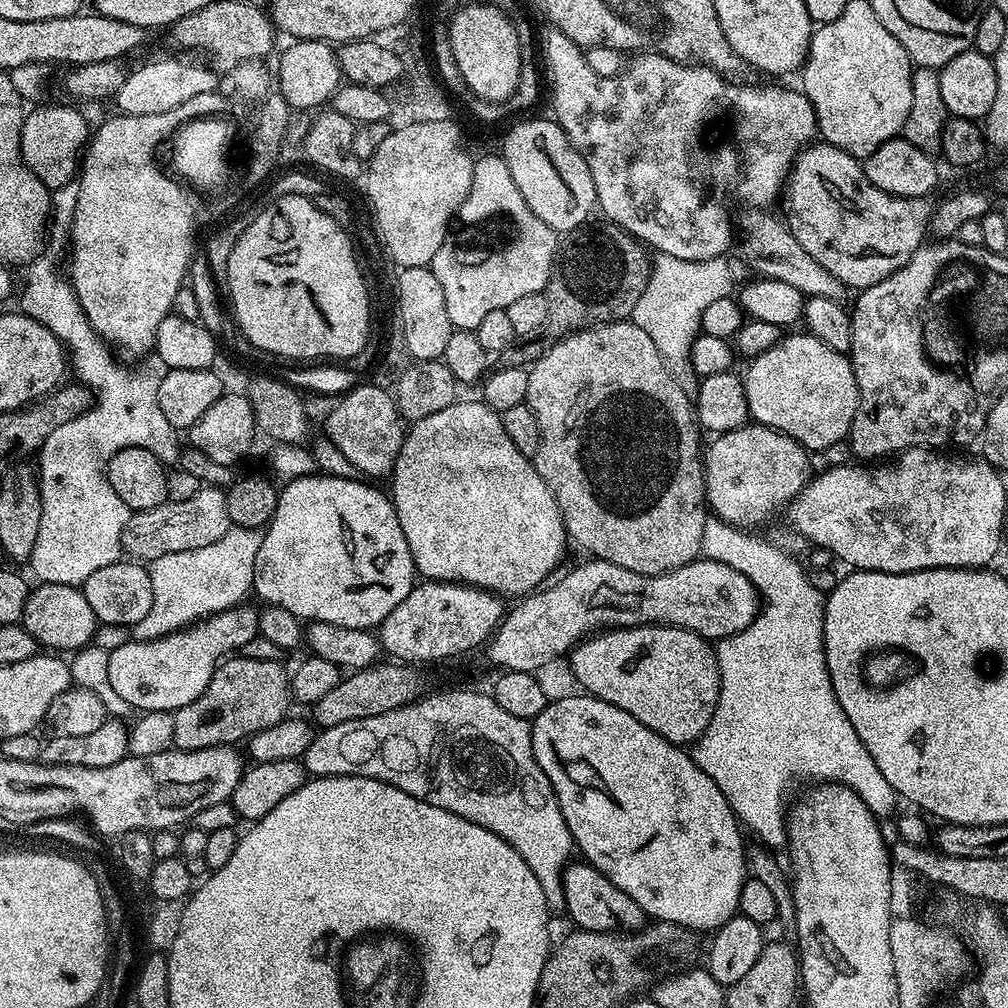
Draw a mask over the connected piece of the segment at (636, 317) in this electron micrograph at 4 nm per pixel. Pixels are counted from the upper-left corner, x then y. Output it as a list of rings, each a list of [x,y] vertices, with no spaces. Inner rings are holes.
[[[657,255],[651,261],[652,274],[647,280],[647,288],[630,317],[631,323],[645,331],[654,341],[654,346],[658,346],[658,354],[662,354],[670,374],[674,374],[678,386],[682,386],[689,398],[695,397],[700,388],[701,377],[697,376],[692,365],[692,343],[701,335],[703,315],[708,306],[733,291],[732,268],[728,265],[728,259],[727,255],[709,260]]]

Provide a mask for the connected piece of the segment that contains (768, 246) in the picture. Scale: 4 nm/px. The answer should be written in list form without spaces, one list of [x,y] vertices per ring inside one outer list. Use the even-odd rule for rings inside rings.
[[[743,207],[742,216],[738,218],[738,224],[744,227],[744,256],[757,268],[761,277],[778,282],[786,282],[794,286],[806,298],[809,296],[821,296],[831,300],[843,301],[846,295],[844,283],[841,282],[826,266],[818,266],[802,246],[798,246],[798,238],[794,238],[792,229],[783,219],[778,220],[771,211],[756,207]]]

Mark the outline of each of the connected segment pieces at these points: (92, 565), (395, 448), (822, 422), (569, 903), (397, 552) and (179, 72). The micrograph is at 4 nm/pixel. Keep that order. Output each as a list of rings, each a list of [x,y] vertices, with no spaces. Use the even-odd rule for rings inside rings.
[[[48,264],[41,266],[37,272],[32,272],[28,276],[28,285],[24,288],[24,293],[20,296],[20,304],[18,304],[19,311],[24,315],[34,318],[38,322],[42,322],[42,326],[46,326],[58,339],[64,341],[67,351],[70,353],[70,364],[76,367],[76,372],[81,381],[89,389],[94,390],[95,403],[89,407],[88,411],[80,417],[79,420],[71,420],[66,422],[66,426],[63,431],[70,434],[71,432],[84,431],[84,445],[81,446],[76,440],[60,440],[53,438],[44,443],[43,448],[39,449],[38,457],[40,456],[40,474],[38,473],[38,485],[39,492],[41,494],[42,504],[42,518],[41,526],[38,529],[37,541],[34,542],[33,552],[30,557],[30,565],[36,571],[36,580],[45,584],[74,584],[82,586],[86,582],[86,578],[90,578],[90,574],[94,574],[94,570],[102,570],[102,566],[110,566],[117,563],[122,556],[122,534],[124,533],[124,527],[128,525],[128,517],[130,515],[130,509],[126,506],[126,502],[122,502],[122,498],[118,498],[118,494],[114,494],[114,486],[110,486],[108,481],[108,463],[110,458],[114,458],[114,454],[118,454],[123,448],[130,448],[133,446],[156,446],[163,436],[173,435],[174,430],[170,426],[170,422],[166,422],[166,414],[162,414],[162,410],[158,406],[158,386],[160,385],[160,379],[165,374],[165,369],[161,367],[159,363],[153,362],[145,366],[141,372],[131,372],[128,368],[123,368],[118,361],[112,357],[113,349],[109,347],[105,341],[101,340],[96,335],[96,331],[90,326],[90,322],[86,318],[86,314],[82,310],[79,298],[76,297],[76,292],[73,290],[71,283],[67,279],[64,280],[58,273],[52,272],[52,268]]]
[[[371,382],[361,383],[359,386],[350,389],[348,392],[345,392],[343,395],[339,397],[335,402],[336,405],[333,406],[332,409],[328,412],[328,432],[326,432],[327,439],[331,440],[331,442],[338,448],[338,450],[342,450],[342,453],[346,455],[346,457],[350,460],[350,462],[354,462],[354,466],[358,466],[363,475],[368,478],[372,478],[369,476],[384,476],[384,478],[391,477],[395,466],[396,459],[400,456],[400,451],[402,450],[402,446],[404,445],[404,438],[406,435],[406,424],[402,419],[400,412],[396,408],[396,397],[393,395],[391,391],[387,388],[380,388],[377,384],[373,384]]]
[[[807,334],[785,335],[780,343],[751,361],[748,373],[743,373],[746,402],[751,419],[765,424],[803,444],[809,450],[827,450],[841,443],[851,433],[854,414],[860,405],[858,382],[854,378],[851,359],[838,350],[830,350],[826,342]]]
[[[587,862],[569,863],[564,870],[564,875],[560,878],[560,885],[564,891],[563,911],[568,911],[568,916],[573,920],[577,929],[586,932],[638,932],[645,927],[646,913],[642,910],[642,906],[638,906],[638,902],[634,902],[634,898],[630,898],[630,894],[626,894],[626,890],[622,890],[618,886],[614,886],[614,882],[610,882],[610,878],[606,878],[606,874],[602,874],[597,868],[592,867]]]
[[[309,474],[298,476],[295,480],[289,480],[283,485],[285,488],[281,487],[279,489],[276,498],[276,509],[272,519],[268,521],[263,529],[258,558],[256,559],[254,592],[264,596],[263,603],[265,605],[275,606],[282,610],[290,610],[290,614],[299,616],[301,621],[304,622],[320,621],[322,623],[333,623],[334,626],[372,630],[388,617],[390,610],[394,610],[394,606],[398,606],[398,602],[402,602],[402,598],[406,598],[406,594],[410,594],[410,590],[417,583],[418,573],[414,558],[410,554],[410,546],[406,542],[406,534],[402,534],[402,526],[398,522],[396,505],[392,503],[385,493],[383,496],[378,489],[371,488],[366,483],[368,482],[363,479],[347,480],[346,478],[327,474]]]
[[[156,60],[142,65],[134,72],[129,71],[114,97],[121,113],[129,116],[155,114],[166,108],[174,108],[180,100],[196,98],[199,94],[217,91],[220,87],[219,73],[210,66],[194,66],[180,60]]]

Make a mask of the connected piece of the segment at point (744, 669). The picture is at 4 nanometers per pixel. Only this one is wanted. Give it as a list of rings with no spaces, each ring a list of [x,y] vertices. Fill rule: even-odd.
[[[708,518],[705,519],[702,526],[702,546],[700,551],[703,559],[713,560],[714,562],[726,562],[726,566],[734,566],[734,570],[738,570],[738,574],[746,574],[746,578],[750,578],[750,582],[762,597],[762,607],[760,614],[754,618],[754,622],[750,626],[746,626],[746,630],[742,630],[733,636],[728,636],[725,640],[721,640],[715,645],[716,661],[720,664],[720,702],[716,705],[714,714],[710,718],[710,726],[706,726],[706,730],[700,735],[700,739],[691,745],[690,755],[696,765],[716,783],[718,790],[722,790],[726,802],[730,802],[730,806],[741,825],[747,831],[749,828],[760,839],[757,841],[761,845],[776,850],[779,844],[781,847],[786,840],[786,813],[790,808],[788,791],[795,784],[802,783],[803,780],[812,780],[808,782],[839,782],[845,784],[847,788],[853,788],[862,798],[862,802],[866,802],[868,809],[878,818],[885,818],[884,816],[888,815],[891,817],[897,811],[896,803],[898,803],[898,797],[890,786],[890,782],[886,782],[886,777],[882,774],[882,770],[878,770],[878,766],[874,762],[874,758],[870,756],[870,750],[866,750],[862,738],[858,738],[854,726],[850,726],[850,718],[846,718],[846,714],[842,710],[842,706],[834,692],[832,679],[828,673],[826,654],[824,653],[825,593],[819,592],[811,585],[809,573],[806,569],[804,570],[803,566],[790,553],[783,552],[778,545],[771,544],[770,541],[763,540],[760,536],[752,535],[756,534],[734,527],[727,519],[712,520],[712,518]]]

